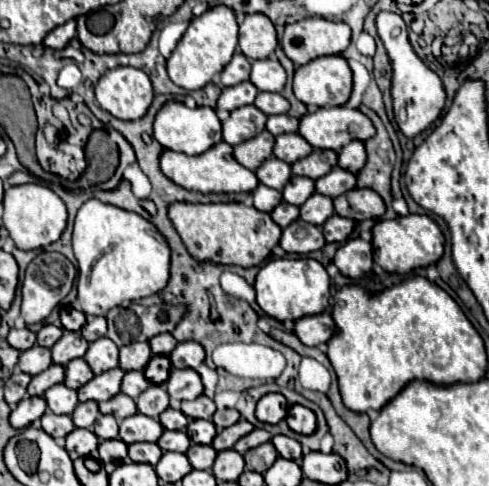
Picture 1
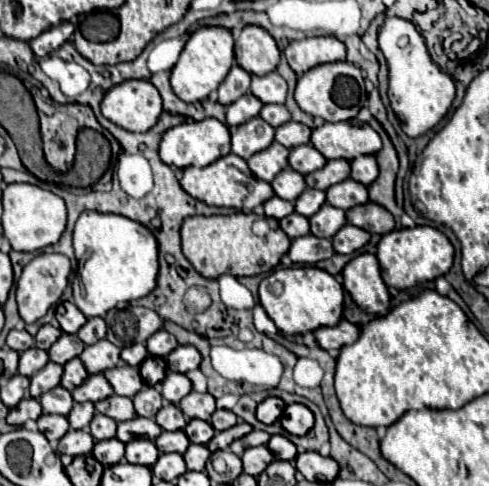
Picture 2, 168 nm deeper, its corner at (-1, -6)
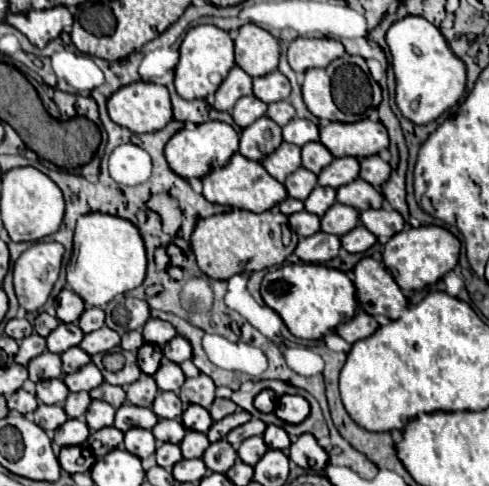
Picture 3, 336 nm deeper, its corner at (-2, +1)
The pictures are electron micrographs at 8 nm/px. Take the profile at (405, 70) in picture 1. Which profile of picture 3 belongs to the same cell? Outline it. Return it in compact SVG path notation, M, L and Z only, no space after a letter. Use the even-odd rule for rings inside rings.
M405 16L391 24L385 40L391 50L391 66L397 82L395 102L407 120L429 124L459 102L467 82L465 64L449 50L437 26L421 16Z

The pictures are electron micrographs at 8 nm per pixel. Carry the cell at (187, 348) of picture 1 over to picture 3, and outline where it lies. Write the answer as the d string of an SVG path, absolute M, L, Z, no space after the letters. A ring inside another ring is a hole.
M175 336L169 344L163 346L163 356L175 364L181 364L193 358L193 350L191 350L191 344L183 336Z

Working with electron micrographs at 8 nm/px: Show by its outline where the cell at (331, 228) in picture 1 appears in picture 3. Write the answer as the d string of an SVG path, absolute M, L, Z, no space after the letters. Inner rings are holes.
M357 224L351 232L347 232L345 236L341 236L341 246L347 252L365 252L375 242L377 242L377 238L363 224Z

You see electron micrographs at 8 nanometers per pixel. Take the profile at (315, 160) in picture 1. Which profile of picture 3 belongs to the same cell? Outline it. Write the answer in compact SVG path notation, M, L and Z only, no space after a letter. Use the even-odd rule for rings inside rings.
M345 156L345 158L333 158L333 162L319 172L317 182L321 186L339 188L343 184L353 182L357 176L359 176L359 162L357 162L357 158Z

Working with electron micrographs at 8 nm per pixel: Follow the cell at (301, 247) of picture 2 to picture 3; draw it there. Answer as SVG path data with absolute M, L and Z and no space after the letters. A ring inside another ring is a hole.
M315 232L313 236L307 236L307 238L299 240L299 244L295 248L295 254L303 262L327 262L327 260L337 256L339 248L341 248L339 236Z

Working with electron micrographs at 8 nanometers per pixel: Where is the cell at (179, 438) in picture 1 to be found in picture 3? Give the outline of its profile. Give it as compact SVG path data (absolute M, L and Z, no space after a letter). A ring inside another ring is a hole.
M159 420L151 432L157 438L157 442L171 442L171 444L179 444L185 436L185 428L179 420Z

